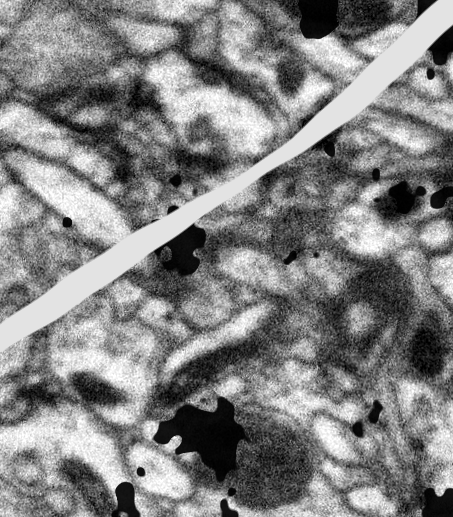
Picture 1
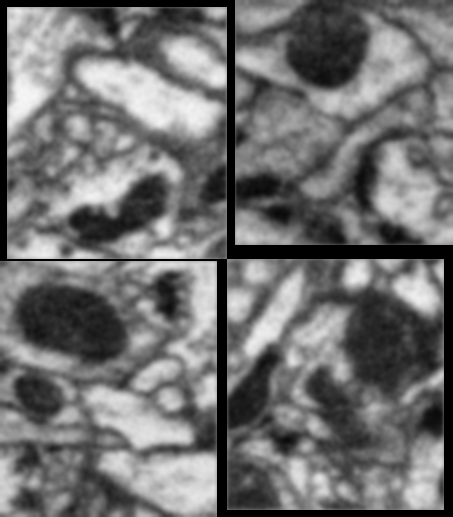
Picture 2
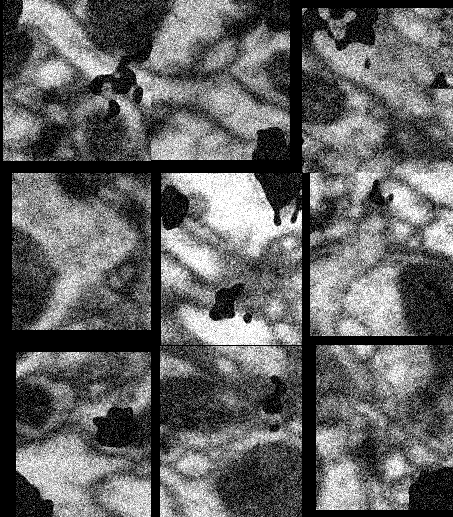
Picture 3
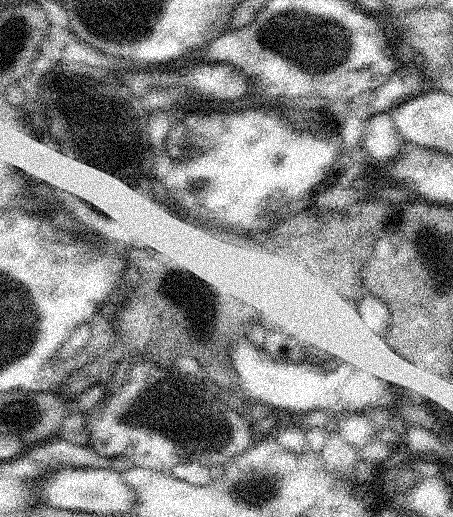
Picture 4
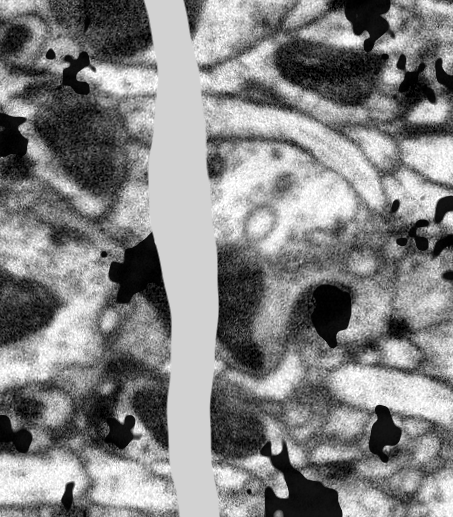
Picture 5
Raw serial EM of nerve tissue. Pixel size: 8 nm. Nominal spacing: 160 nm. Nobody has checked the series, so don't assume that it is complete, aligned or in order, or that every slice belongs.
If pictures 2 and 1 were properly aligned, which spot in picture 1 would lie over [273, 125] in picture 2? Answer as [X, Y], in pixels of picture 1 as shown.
[55, 37]

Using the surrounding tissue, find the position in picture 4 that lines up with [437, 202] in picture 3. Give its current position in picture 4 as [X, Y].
[432, 157]

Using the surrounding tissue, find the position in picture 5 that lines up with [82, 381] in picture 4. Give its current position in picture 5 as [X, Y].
[81, 373]

